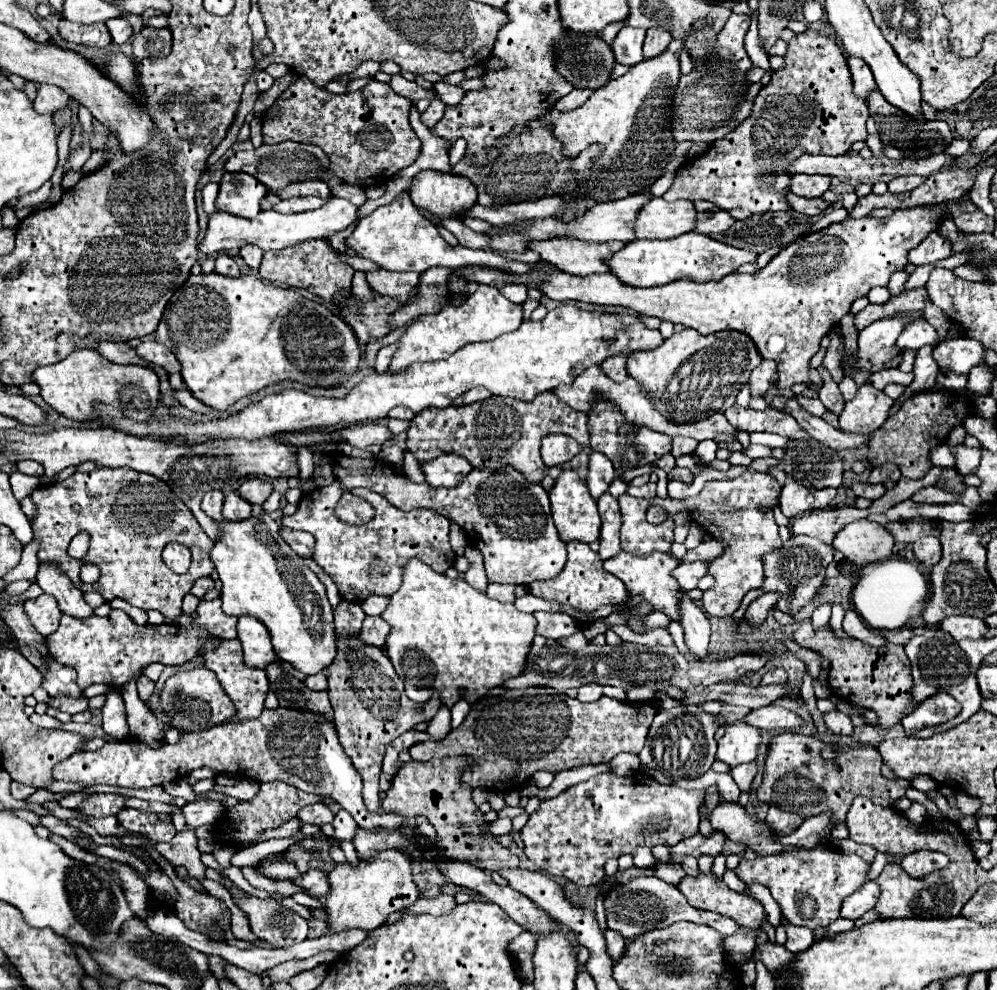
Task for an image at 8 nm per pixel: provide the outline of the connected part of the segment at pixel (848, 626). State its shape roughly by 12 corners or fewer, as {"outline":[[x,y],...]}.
{"outline":[[855,609],[845,613],[843,629],[869,645],[885,639],[863,623]]}

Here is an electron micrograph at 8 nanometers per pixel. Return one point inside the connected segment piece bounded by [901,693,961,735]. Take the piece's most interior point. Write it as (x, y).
(940, 708)

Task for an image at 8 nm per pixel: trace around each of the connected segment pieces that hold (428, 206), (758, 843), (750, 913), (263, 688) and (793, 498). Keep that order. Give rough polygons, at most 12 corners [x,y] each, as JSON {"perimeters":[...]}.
{"perimeters":[[[421,171],[409,193],[439,219],[477,203],[469,179]],[[717,805],[713,829],[759,855],[781,853],[765,823],[741,805]],[[699,871],[677,889],[695,909],[727,915],[759,929],[765,919],[757,899],[729,889]],[[239,639],[201,643],[201,659],[237,707],[259,717],[269,691],[263,669],[243,663]],[[799,481],[781,489],[781,511],[797,517],[823,509],[837,489],[809,489]]]}

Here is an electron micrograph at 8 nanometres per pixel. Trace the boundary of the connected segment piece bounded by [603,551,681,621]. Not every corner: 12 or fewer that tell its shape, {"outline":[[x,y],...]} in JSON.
{"outline":[[669,553],[603,561],[631,595],[679,621],[679,565]]}

